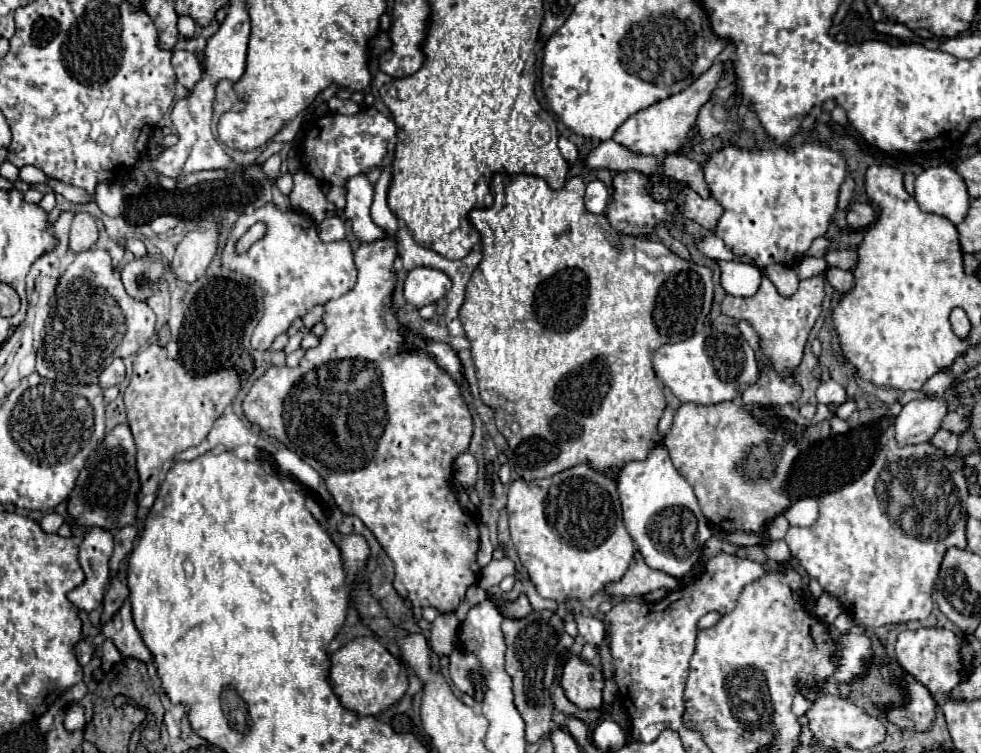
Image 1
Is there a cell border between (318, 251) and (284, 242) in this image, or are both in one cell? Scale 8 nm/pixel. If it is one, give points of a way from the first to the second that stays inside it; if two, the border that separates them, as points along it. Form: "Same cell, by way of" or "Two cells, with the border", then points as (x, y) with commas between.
Same cell, by way of (317, 257)

